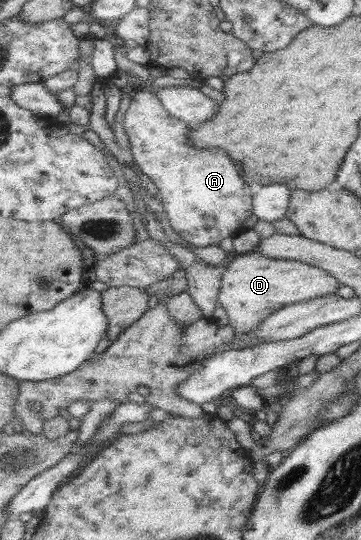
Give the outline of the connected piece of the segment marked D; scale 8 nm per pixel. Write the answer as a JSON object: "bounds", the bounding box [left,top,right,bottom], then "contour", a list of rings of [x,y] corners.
{"bounds":[219,250,341,334],"contour":[[[256,250],[250,253],[234,254],[228,270],[223,272],[223,285],[219,304],[228,312],[230,316],[229,324],[236,328],[237,334],[243,334],[243,332],[253,332],[267,318],[273,316],[275,312],[291,304],[336,295],[341,285],[341,282],[324,267],[319,267],[308,262],[305,263],[301,260],[270,258]]]}

